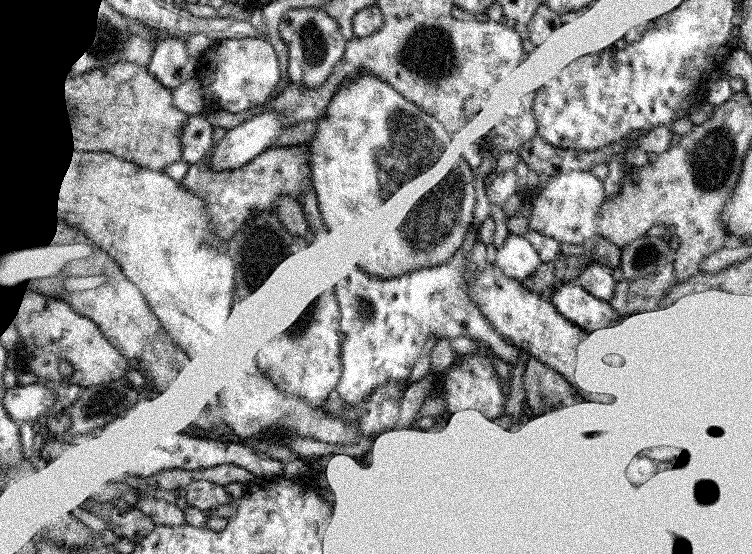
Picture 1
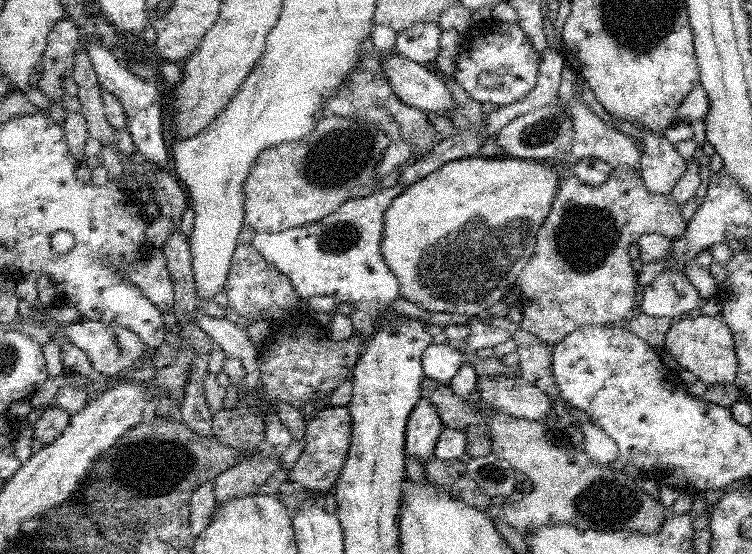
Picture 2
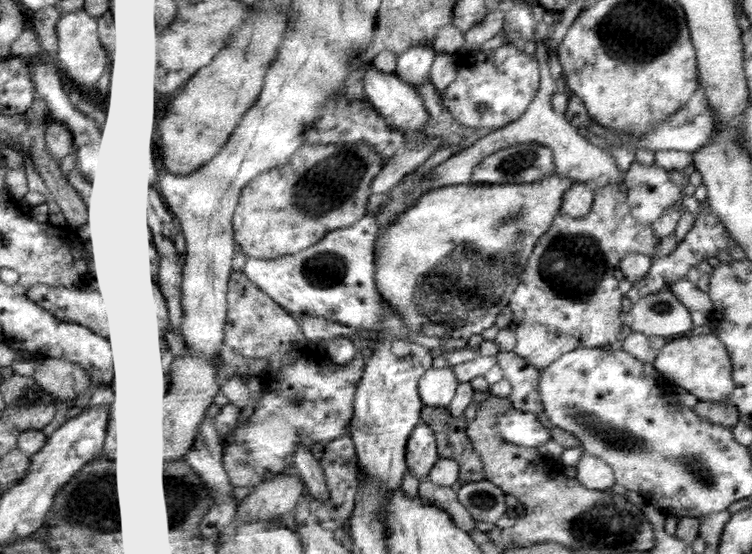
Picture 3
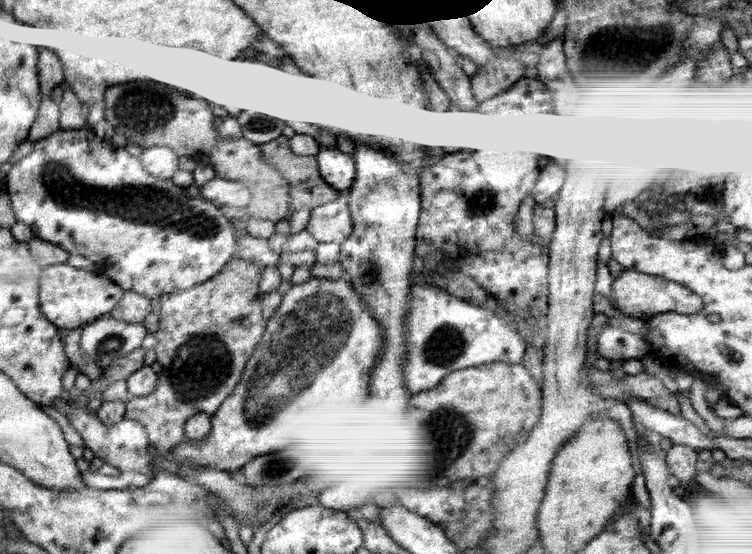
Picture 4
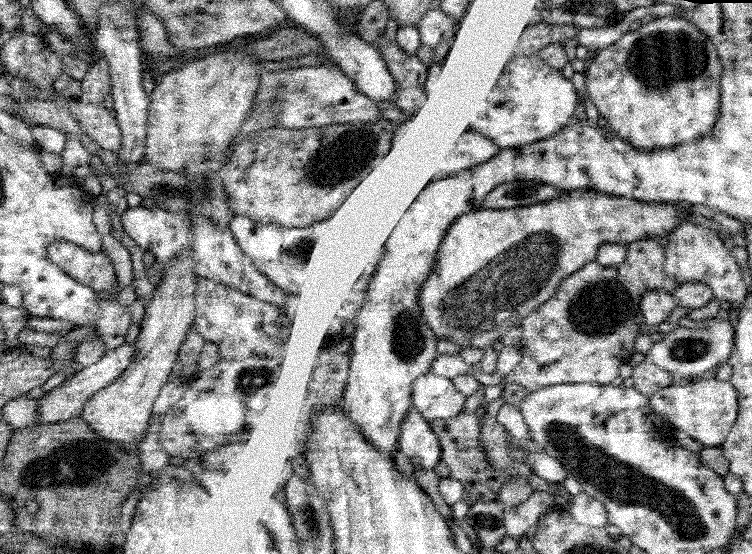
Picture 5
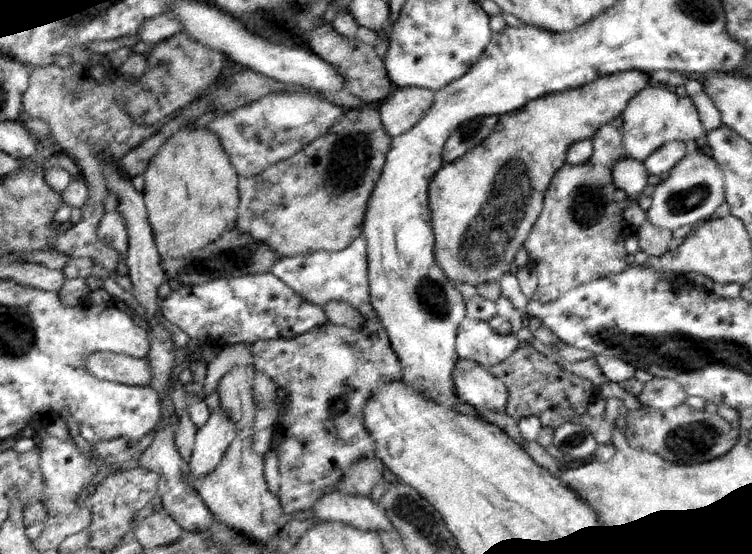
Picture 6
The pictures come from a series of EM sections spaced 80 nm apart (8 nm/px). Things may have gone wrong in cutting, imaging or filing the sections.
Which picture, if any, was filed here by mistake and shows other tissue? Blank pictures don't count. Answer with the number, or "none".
none

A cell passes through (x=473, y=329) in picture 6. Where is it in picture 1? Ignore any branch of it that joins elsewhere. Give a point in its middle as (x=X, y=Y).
(x=519, y=258)

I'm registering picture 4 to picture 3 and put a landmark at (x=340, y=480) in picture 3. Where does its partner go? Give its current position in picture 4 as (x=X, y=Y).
(x=432, y=92)

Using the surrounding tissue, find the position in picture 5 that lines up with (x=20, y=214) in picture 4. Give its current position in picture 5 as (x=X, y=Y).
(x=731, y=501)

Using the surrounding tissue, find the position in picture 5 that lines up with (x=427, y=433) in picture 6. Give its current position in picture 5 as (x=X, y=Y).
(x=352, y=453)

